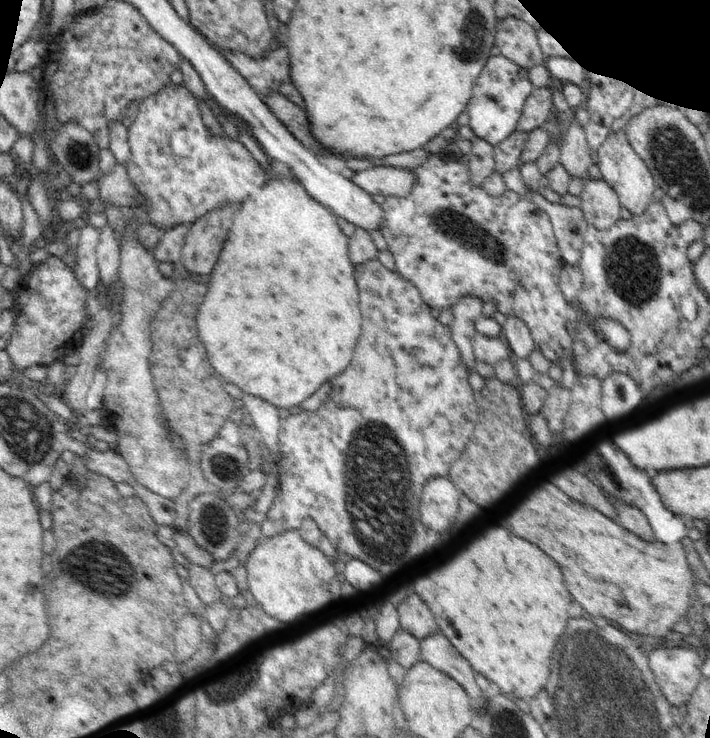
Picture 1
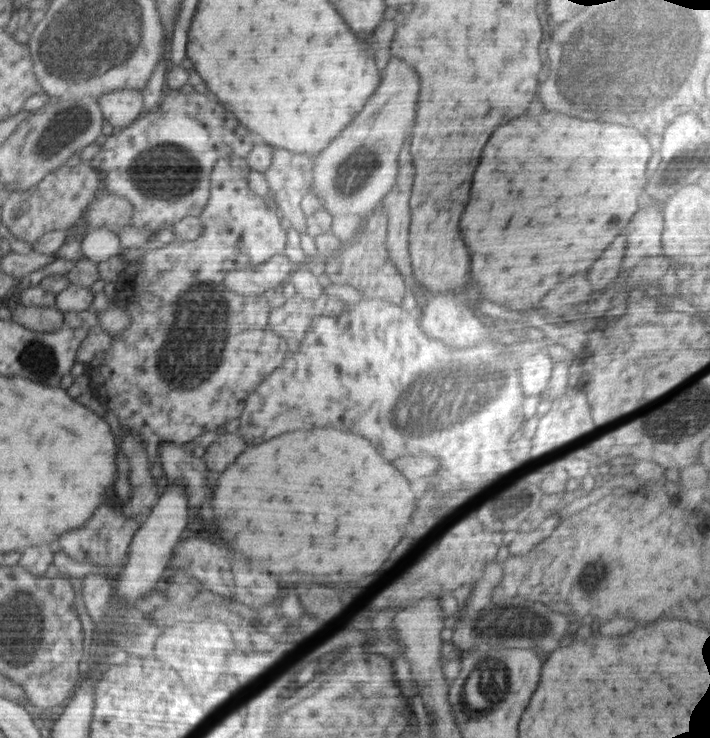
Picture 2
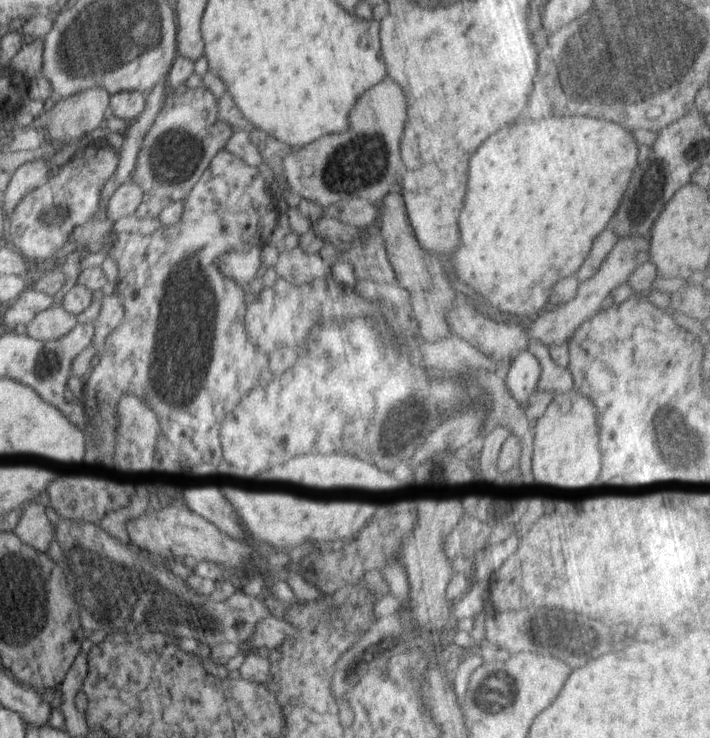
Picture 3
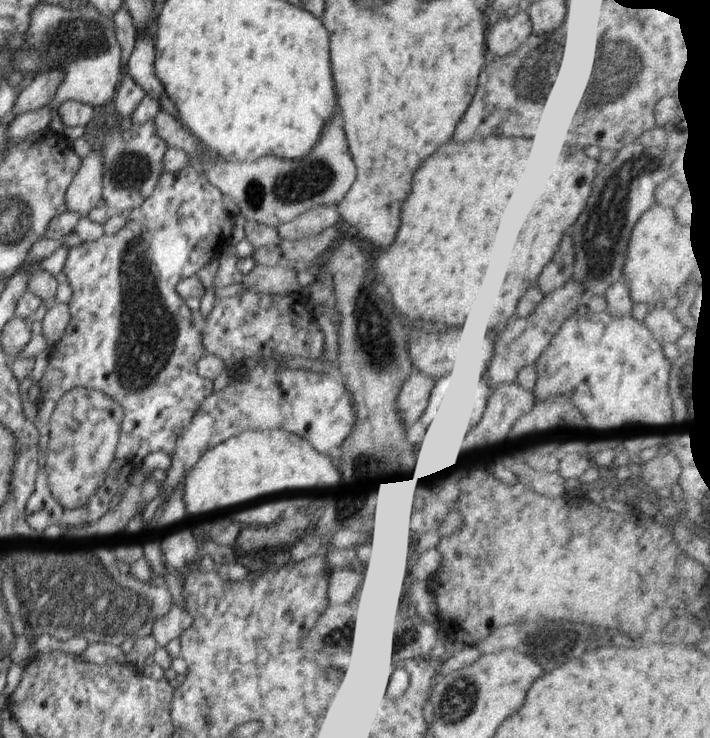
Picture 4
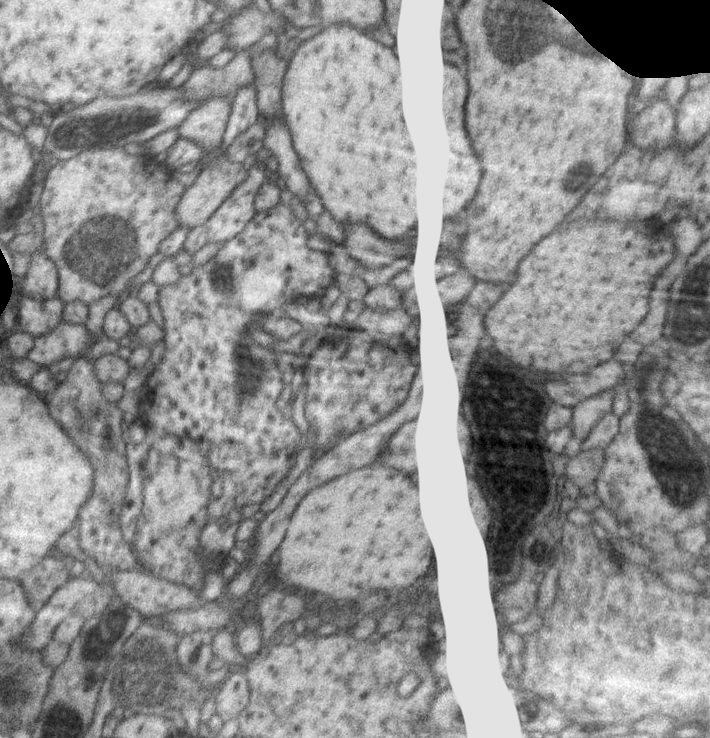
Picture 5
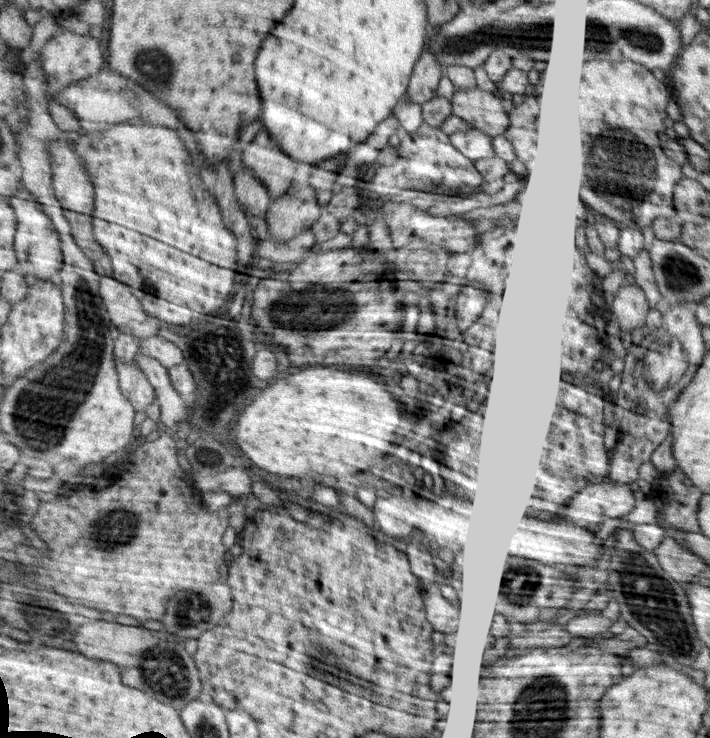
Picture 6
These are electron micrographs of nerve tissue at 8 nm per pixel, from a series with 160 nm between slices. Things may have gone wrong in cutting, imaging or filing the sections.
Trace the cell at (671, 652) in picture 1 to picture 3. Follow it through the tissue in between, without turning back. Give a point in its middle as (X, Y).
(573, 0)

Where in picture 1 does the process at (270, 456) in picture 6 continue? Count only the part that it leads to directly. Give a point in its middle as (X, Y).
(281, 315)

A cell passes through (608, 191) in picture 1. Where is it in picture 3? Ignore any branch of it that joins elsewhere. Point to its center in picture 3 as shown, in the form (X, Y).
(125, 201)

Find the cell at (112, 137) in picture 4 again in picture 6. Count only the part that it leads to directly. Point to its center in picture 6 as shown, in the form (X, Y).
(473, 144)

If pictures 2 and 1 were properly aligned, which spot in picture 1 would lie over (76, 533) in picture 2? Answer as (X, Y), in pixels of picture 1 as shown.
(303, 72)

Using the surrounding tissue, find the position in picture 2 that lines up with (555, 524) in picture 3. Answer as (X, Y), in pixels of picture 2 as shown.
(539, 526)

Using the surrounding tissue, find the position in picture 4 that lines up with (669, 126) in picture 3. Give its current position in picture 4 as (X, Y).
(633, 144)

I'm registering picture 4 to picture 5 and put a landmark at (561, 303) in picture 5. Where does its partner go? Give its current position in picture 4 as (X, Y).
(452, 238)

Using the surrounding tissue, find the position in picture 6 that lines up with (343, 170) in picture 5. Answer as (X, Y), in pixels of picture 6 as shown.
(374, 86)

